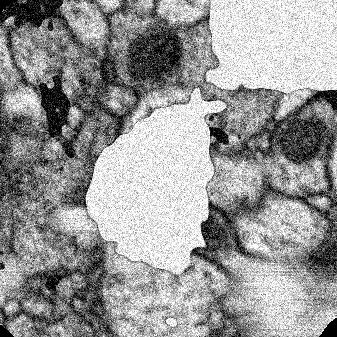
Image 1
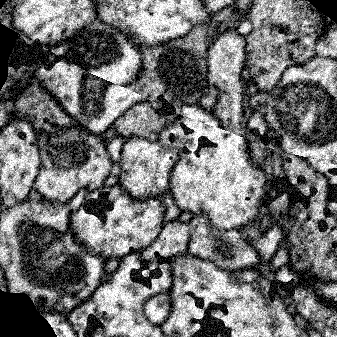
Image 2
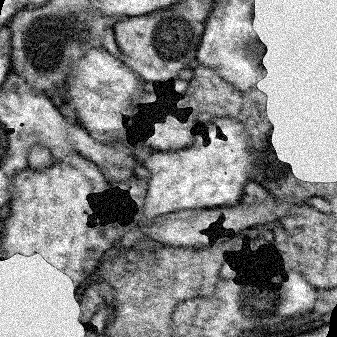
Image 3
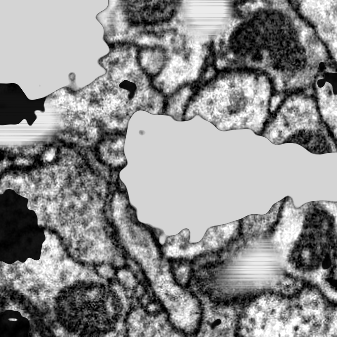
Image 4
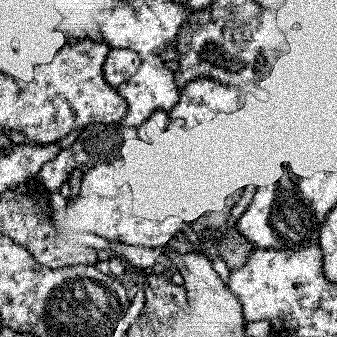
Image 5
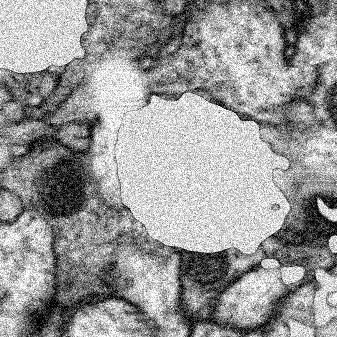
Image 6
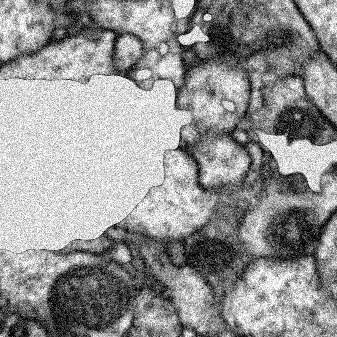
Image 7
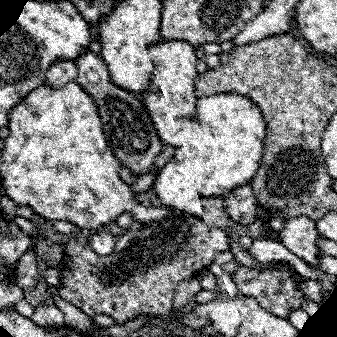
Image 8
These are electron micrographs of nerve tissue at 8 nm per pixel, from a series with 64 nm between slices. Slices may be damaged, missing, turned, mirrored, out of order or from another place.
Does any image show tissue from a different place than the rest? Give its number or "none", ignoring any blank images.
none

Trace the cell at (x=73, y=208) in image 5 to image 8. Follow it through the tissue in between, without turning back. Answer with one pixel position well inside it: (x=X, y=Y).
(x=217, y=148)

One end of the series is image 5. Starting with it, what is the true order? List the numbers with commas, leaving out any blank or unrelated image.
5, 7, 2, 4, 3, 6, 1, 8

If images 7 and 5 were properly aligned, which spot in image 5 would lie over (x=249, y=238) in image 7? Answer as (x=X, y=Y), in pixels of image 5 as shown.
(x=256, y=225)

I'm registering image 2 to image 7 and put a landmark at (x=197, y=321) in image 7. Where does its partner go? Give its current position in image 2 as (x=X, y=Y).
(x=231, y=31)

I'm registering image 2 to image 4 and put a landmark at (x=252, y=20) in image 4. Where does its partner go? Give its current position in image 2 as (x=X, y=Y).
(x=47, y=290)

